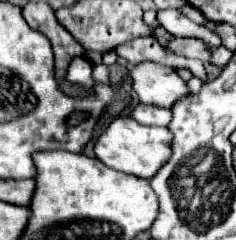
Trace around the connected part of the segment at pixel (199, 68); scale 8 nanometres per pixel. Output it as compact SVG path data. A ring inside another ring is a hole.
M147 36L147 38L133 38L133 40L117 46L115 52L117 52L117 56L125 58L129 64L139 64L139 62L151 60L151 62L159 62L159 64L165 64L165 66L189 68L193 72L193 76L197 76L199 80L207 82L207 72L205 72L203 62L189 60L185 56L177 56L177 54L171 54L171 52L165 52L163 46L151 36Z

